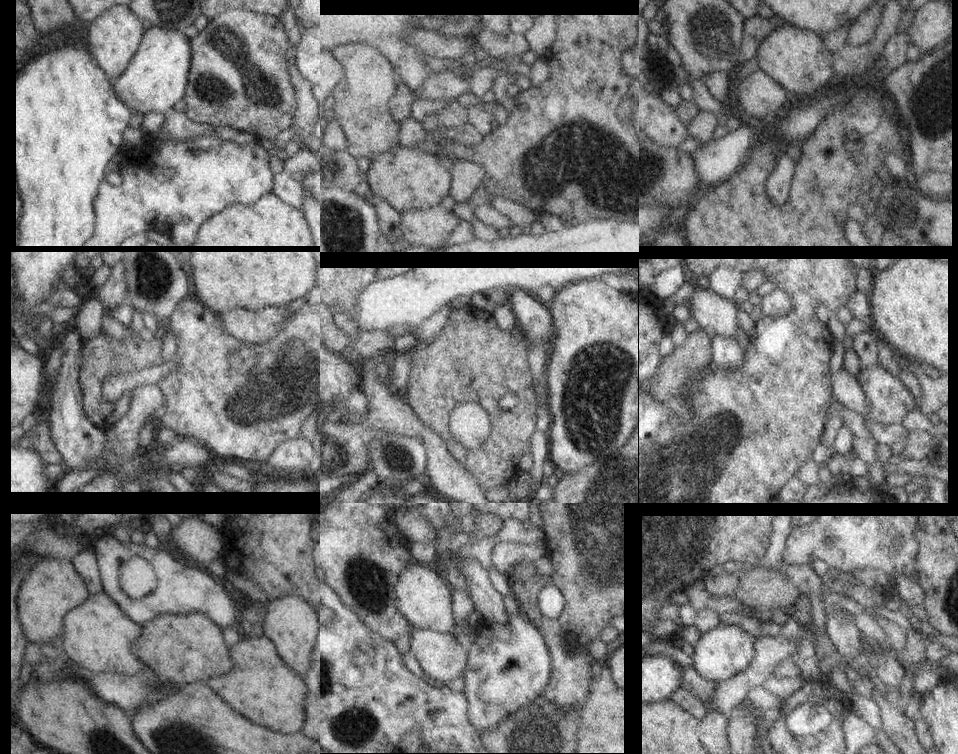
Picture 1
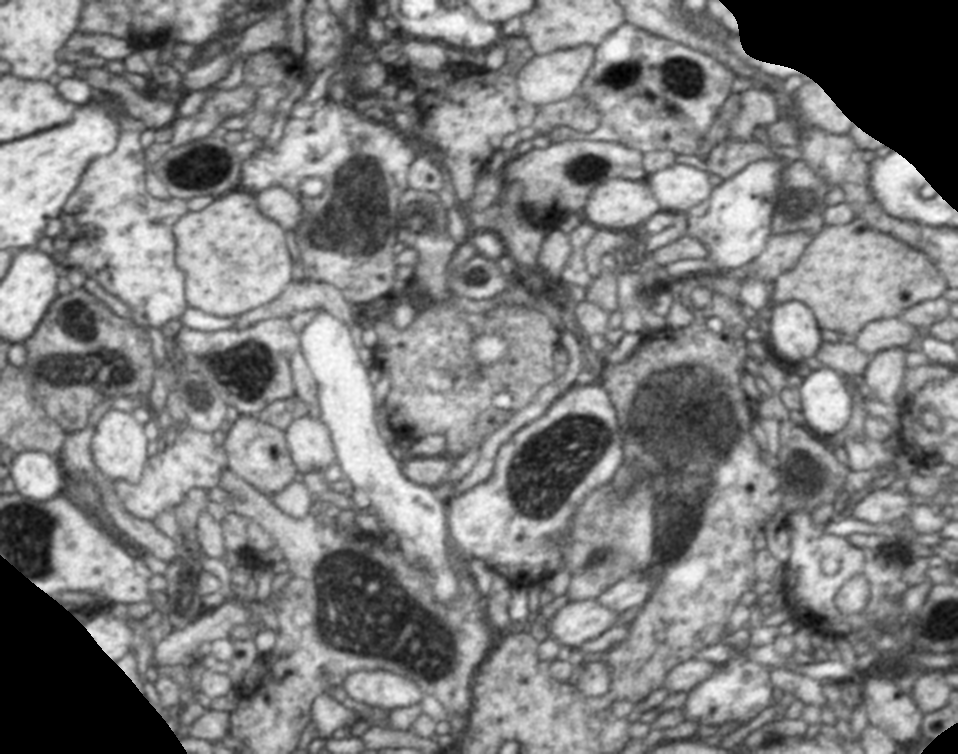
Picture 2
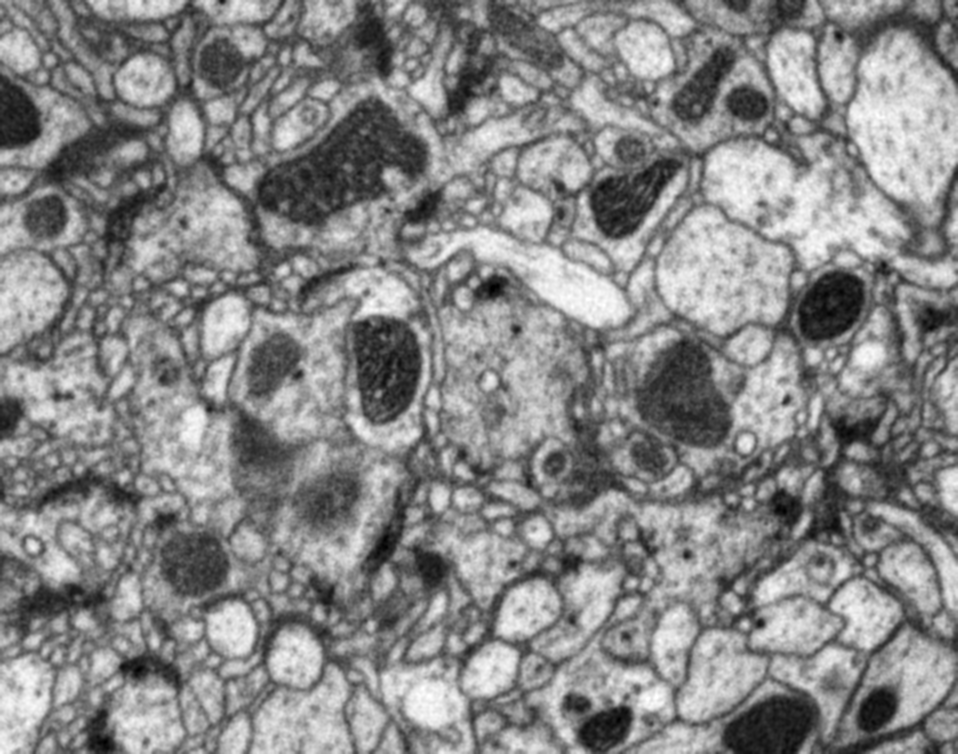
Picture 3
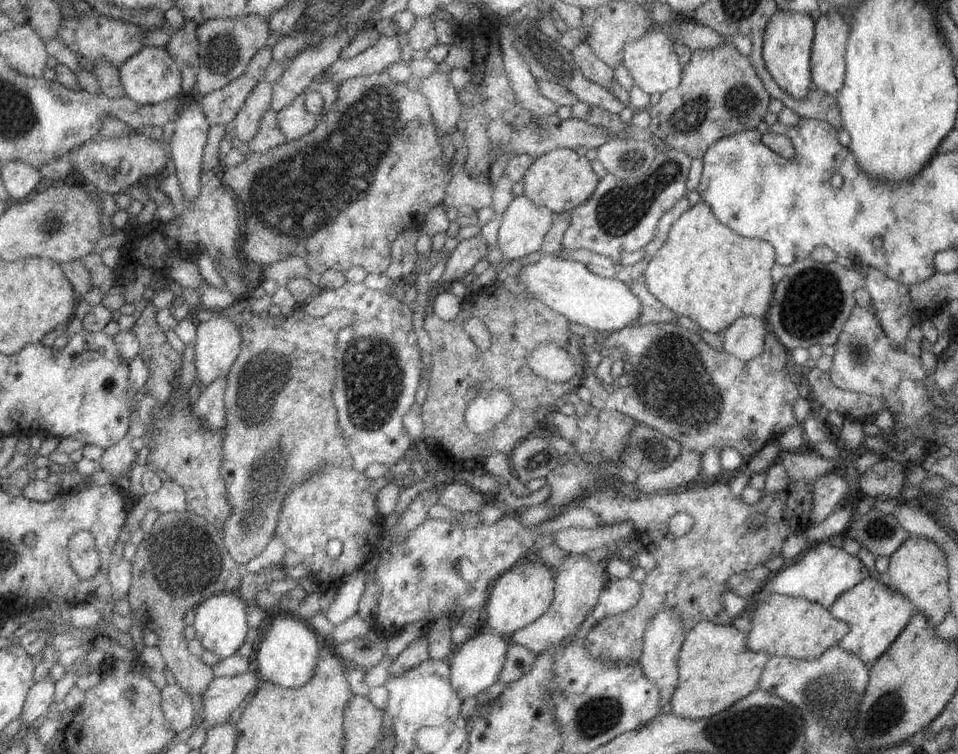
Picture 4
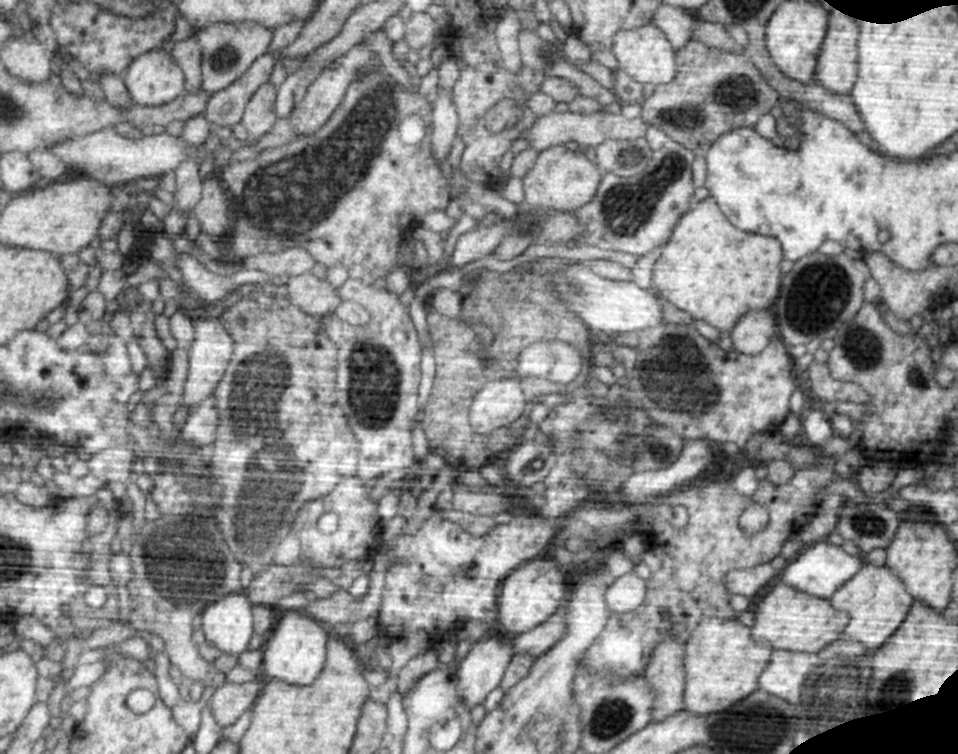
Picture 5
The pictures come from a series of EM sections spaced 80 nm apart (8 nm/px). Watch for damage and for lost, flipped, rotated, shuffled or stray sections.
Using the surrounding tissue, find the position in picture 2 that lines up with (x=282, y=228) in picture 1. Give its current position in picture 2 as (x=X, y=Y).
(x=220, y=292)

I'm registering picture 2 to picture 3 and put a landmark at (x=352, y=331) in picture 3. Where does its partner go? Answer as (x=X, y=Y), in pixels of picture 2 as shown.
(x=545, y=514)

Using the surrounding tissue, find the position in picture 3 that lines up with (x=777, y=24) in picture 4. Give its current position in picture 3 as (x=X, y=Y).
(x=778, y=29)

